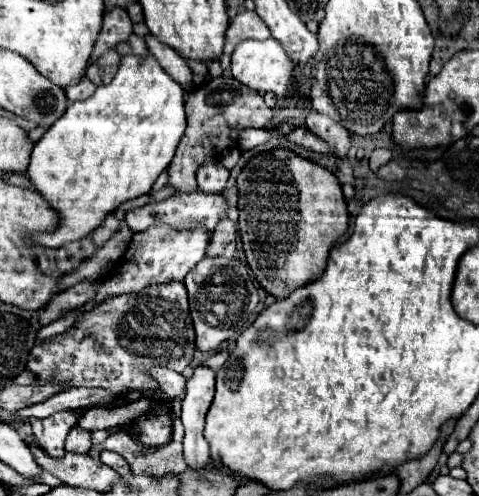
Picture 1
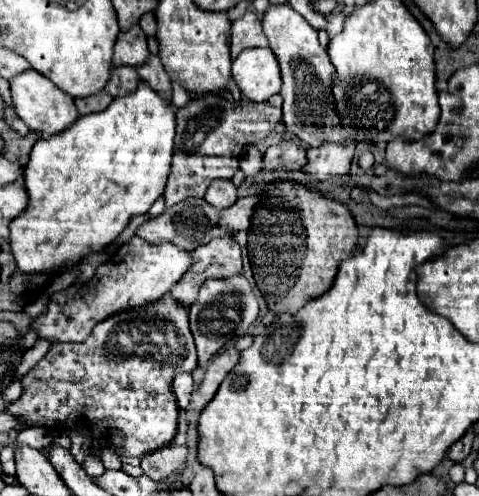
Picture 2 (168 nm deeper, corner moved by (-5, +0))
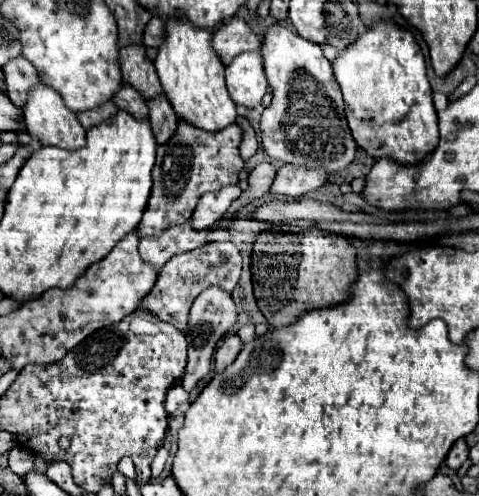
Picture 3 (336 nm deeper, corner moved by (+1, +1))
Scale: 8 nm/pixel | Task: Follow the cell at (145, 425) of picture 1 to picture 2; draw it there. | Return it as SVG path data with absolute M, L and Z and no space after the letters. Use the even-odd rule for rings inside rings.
M167 292L157 302L141 308L125 310L103 322L99 322L89 338L81 344L53 344L49 352L21 378L23 394L19 400L7 406L5 412L19 418L21 426L53 428L61 424L71 438L69 452L83 464L87 456L101 460L101 450L109 448L119 456L145 458L147 454L167 446L177 432L179 408L173 394L173 378L179 372L193 372L197 368L195 342L189 332L187 310L175 304ZM113 434L121 434L121 448L111 442Z

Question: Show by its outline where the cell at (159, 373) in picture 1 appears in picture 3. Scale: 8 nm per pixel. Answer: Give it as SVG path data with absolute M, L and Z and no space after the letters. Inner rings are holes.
M175 383L169 391L167 391L167 401L165 401L165 409L167 413L173 413L181 403L185 403L189 399L189 393L185 393L181 383Z

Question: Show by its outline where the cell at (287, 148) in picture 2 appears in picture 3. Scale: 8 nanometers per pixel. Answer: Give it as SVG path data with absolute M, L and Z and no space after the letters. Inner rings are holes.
M269 161L259 163L259 165L249 173L249 179L247 179L247 181L249 181L249 187L247 187L247 191L243 191L241 197L239 197L237 201L233 201L233 205L229 207L229 213L227 213L227 215L237 213L239 207L245 205L245 203L249 203L249 201L263 197L263 195L271 189L271 183L275 181L275 173L277 173L277 171L275 171L275 167L273 167Z

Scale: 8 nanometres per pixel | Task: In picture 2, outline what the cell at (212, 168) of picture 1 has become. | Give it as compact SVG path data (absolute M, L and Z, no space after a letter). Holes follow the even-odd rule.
M215 180L207 188L205 200L215 208L227 208L233 206L237 200L237 188L231 180Z

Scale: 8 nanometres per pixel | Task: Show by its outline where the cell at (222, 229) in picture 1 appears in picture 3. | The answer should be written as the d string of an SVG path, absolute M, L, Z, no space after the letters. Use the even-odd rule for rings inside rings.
M231 241L205 243L197 249L191 249L177 257L171 257L161 267L157 285L153 287L149 297L145 297L145 301L139 307L153 311L153 315L157 315L161 321L171 323L183 331L187 325L187 315L189 315L193 299L209 285L221 285L225 291L231 293L239 281L239 275L241 275L241 253L235 247L235 243L231 243Z

